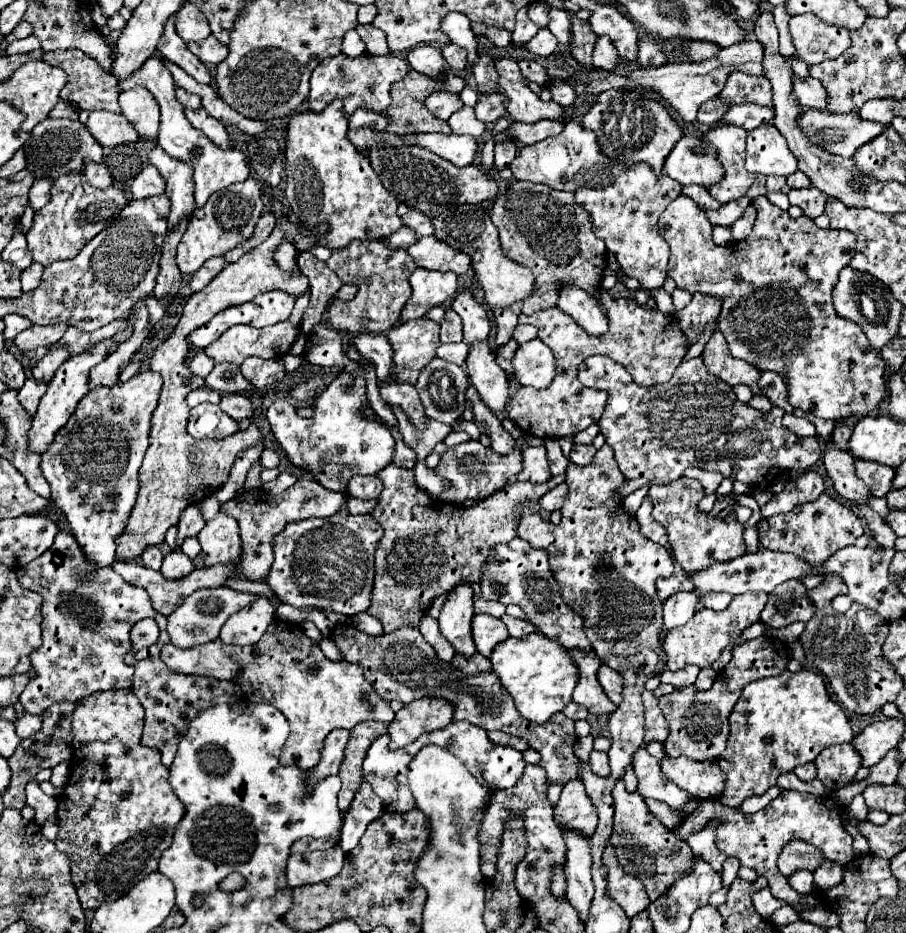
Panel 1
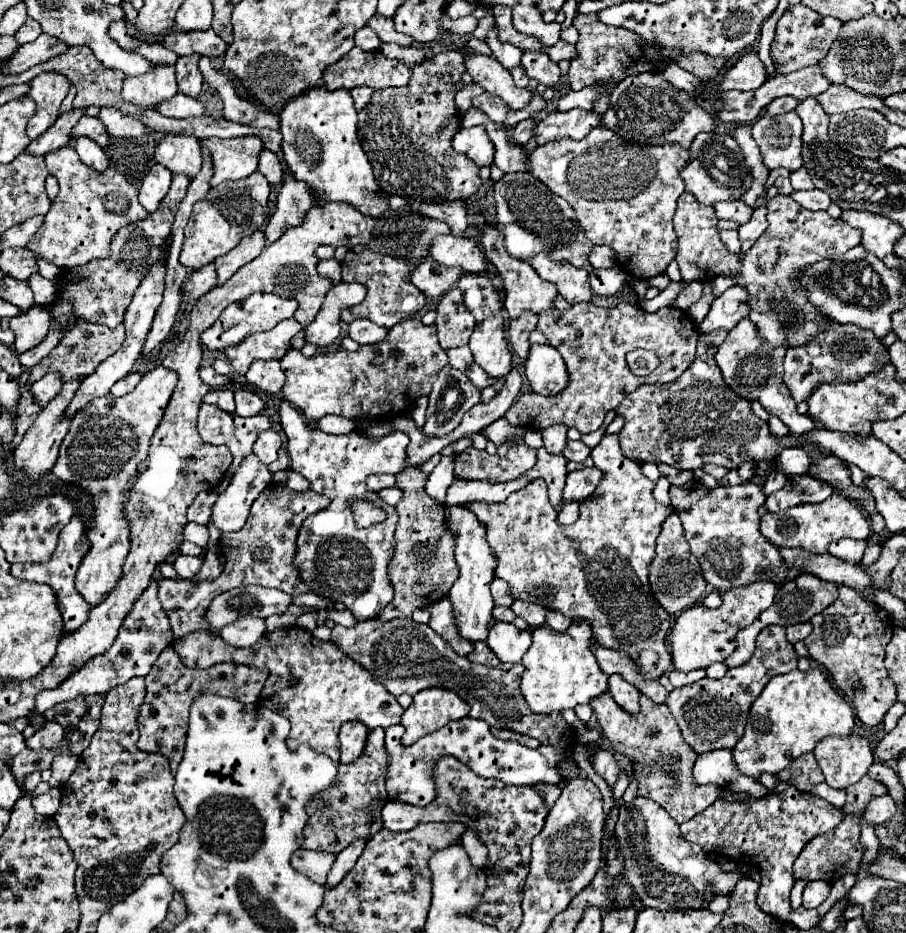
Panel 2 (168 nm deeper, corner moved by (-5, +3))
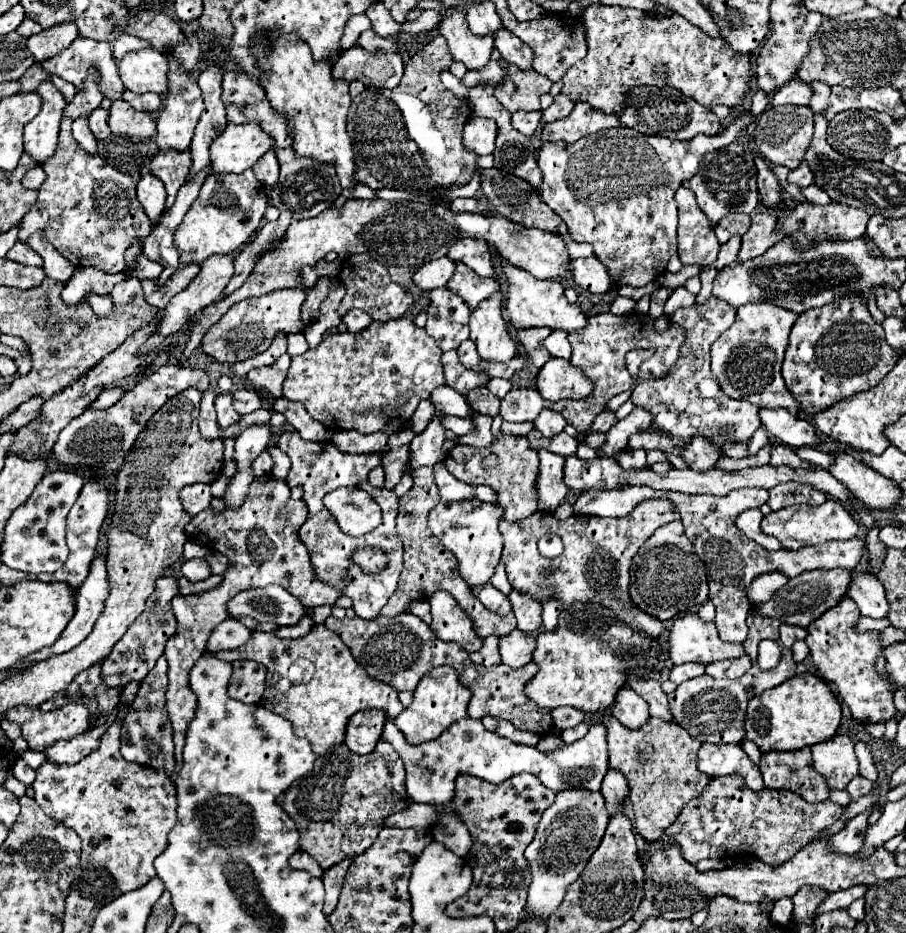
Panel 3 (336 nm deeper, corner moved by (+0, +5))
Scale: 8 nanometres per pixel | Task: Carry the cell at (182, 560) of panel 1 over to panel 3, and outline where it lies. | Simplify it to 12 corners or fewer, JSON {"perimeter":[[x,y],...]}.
{"perimeter":[[205,558],[187,560],[183,576],[199,582],[211,576]]}

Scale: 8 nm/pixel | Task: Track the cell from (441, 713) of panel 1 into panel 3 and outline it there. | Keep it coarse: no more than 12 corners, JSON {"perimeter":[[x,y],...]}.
{"perimeter":[[451,666],[427,672],[393,724],[409,744],[467,718],[471,690]]}

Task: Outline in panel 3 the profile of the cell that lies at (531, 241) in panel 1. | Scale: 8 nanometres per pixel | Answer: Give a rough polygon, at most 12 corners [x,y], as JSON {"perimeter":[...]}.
{"perimeter":[[481,170],[481,190],[525,228],[569,234],[525,180]]}

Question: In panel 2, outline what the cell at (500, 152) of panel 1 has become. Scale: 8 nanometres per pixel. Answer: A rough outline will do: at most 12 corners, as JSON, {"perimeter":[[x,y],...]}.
{"perimeter":[[534,120],[518,122],[510,140],[524,146],[534,136]]}

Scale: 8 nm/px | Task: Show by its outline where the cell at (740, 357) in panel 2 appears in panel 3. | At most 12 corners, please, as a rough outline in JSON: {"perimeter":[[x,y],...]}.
{"perimeter":[[745,304],[711,346],[727,396],[759,408],[797,402],[781,376],[799,314]]}

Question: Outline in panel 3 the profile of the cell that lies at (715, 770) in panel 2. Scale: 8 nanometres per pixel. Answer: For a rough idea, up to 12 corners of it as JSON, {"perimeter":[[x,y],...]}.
{"perimeter":[[703,744],[699,768],[711,778],[743,774],[753,790],[763,778],[739,744]]}

